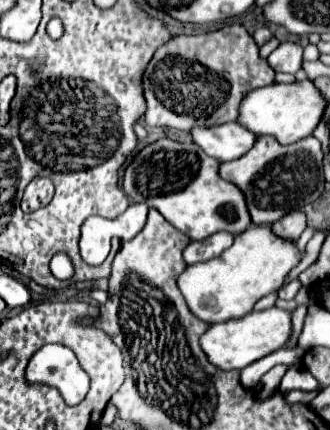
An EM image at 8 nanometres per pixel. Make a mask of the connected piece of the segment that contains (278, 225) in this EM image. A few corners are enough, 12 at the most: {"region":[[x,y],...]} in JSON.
{"region":[[290,211],[272,223],[272,233],[296,241],[306,229],[306,215]]}

